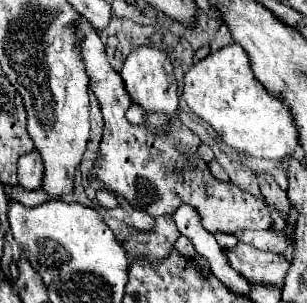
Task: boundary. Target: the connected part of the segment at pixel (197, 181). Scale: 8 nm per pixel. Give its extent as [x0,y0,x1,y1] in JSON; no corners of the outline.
[79,18,271,232]

